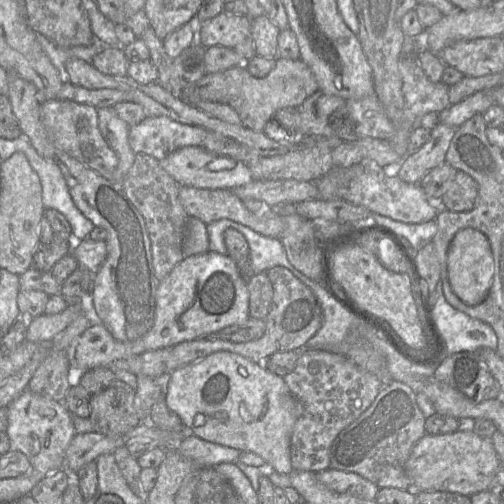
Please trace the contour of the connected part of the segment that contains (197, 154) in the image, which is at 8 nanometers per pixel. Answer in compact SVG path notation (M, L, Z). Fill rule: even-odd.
M186 146L177 149L160 160L159 163L181 186L186 187L232 190L254 180L247 164L196 146Z

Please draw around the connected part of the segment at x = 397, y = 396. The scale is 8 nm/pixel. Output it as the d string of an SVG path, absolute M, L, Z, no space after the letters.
M405 383L383 385L370 407L343 429L330 449L330 468L354 472L379 488L412 490L405 470L414 445L426 434L415 392Z

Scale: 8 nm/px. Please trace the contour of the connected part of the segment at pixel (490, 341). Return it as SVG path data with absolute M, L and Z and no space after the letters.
M441 280L437 282L435 292L430 292L430 296L432 299L430 318L436 343L433 356L438 362L446 355L458 352L474 352L480 348L496 350L498 340L493 328L453 308L444 297Z

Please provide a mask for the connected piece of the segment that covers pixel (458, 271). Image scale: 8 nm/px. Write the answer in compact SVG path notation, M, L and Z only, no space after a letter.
M473 228L456 233L448 251L448 279L452 291L466 304L476 305L484 300L491 286L494 259L487 237Z

